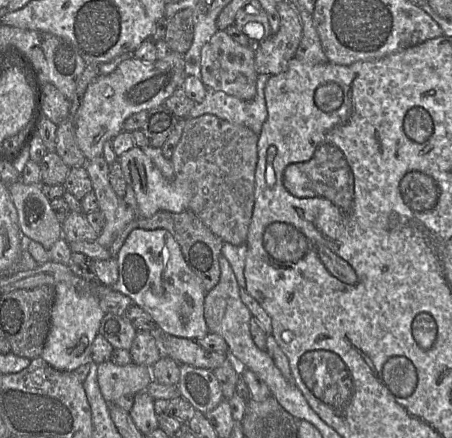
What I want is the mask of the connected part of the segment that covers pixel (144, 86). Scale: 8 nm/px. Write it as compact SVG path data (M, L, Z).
M171 51L165 58L157 59L154 62L143 62L136 58L125 60L112 73L97 77L88 86L76 115L71 118L75 126L78 147L86 159L92 160L95 157L103 156L104 144L123 131L123 123L129 116L164 104L178 87L182 87L185 76L184 54Z

